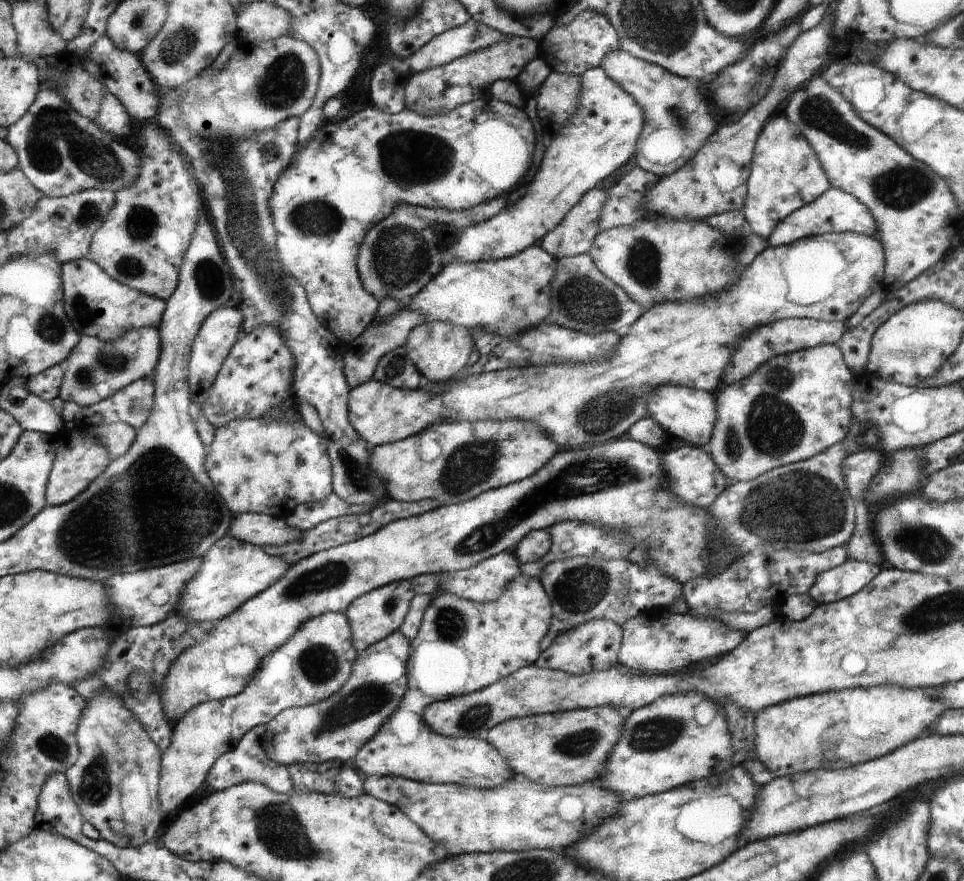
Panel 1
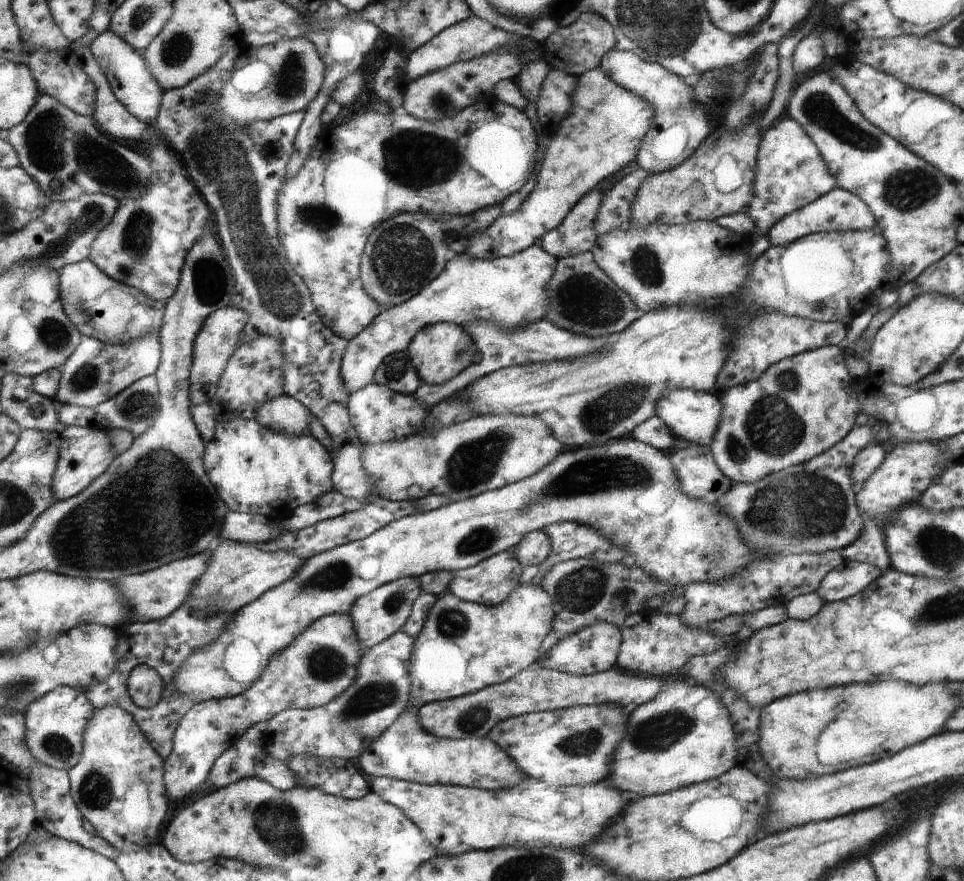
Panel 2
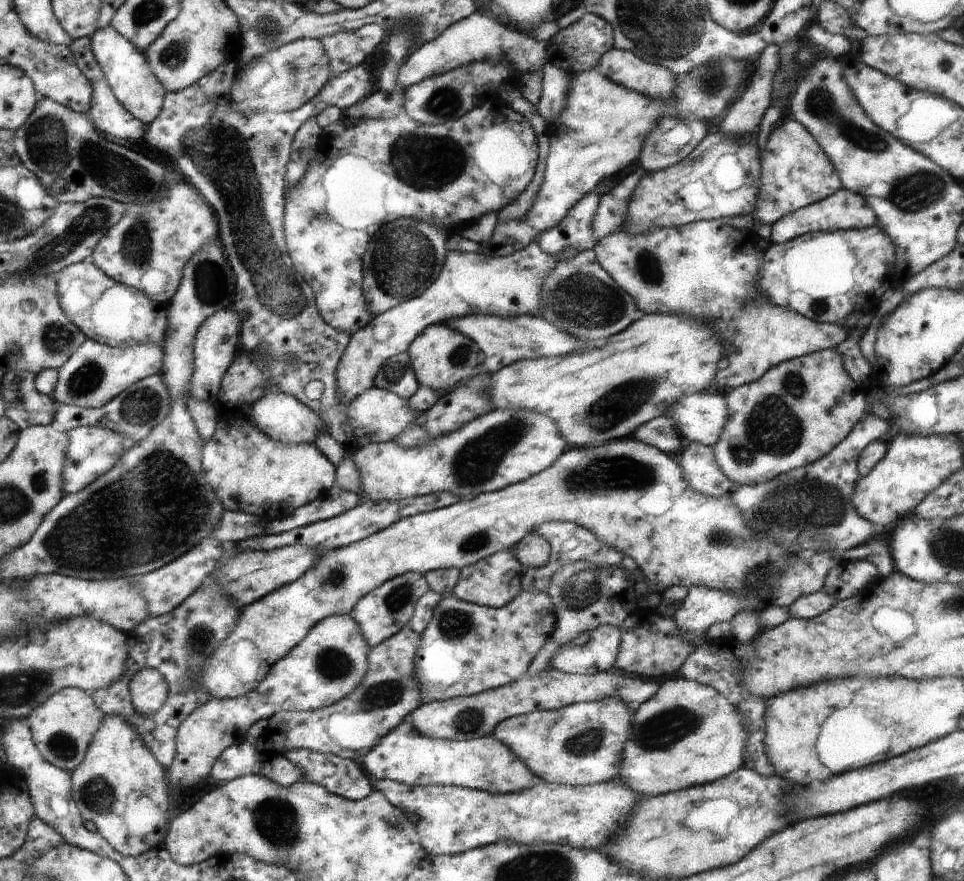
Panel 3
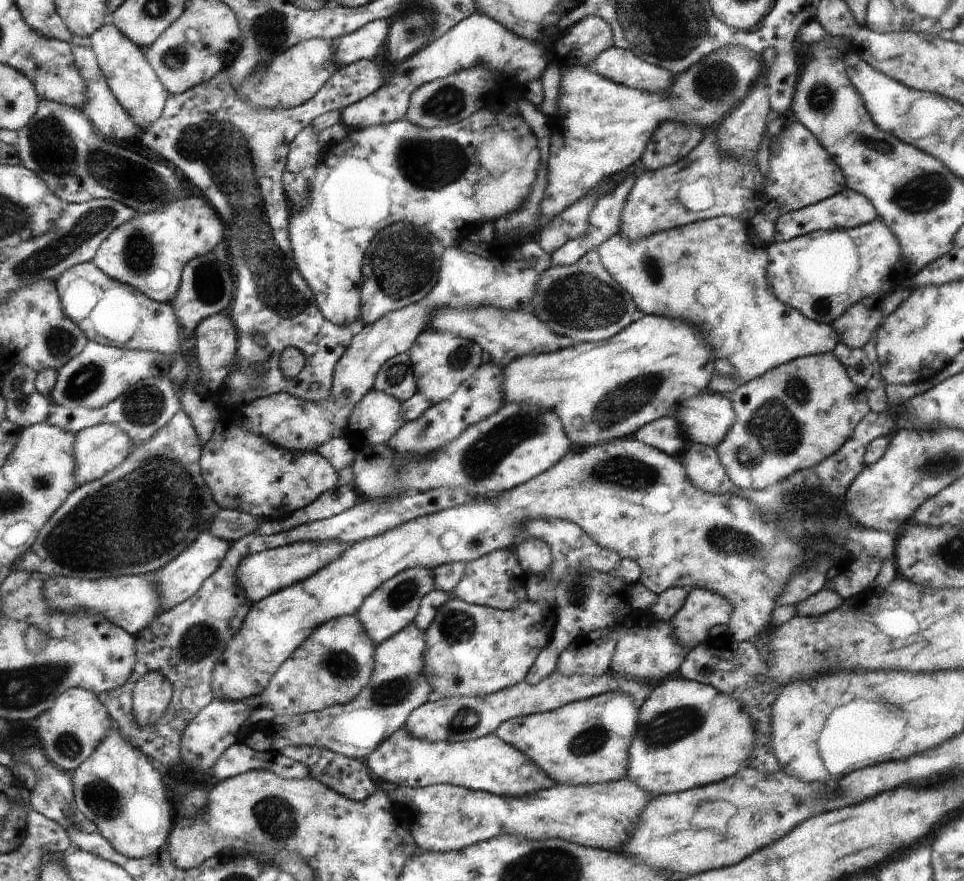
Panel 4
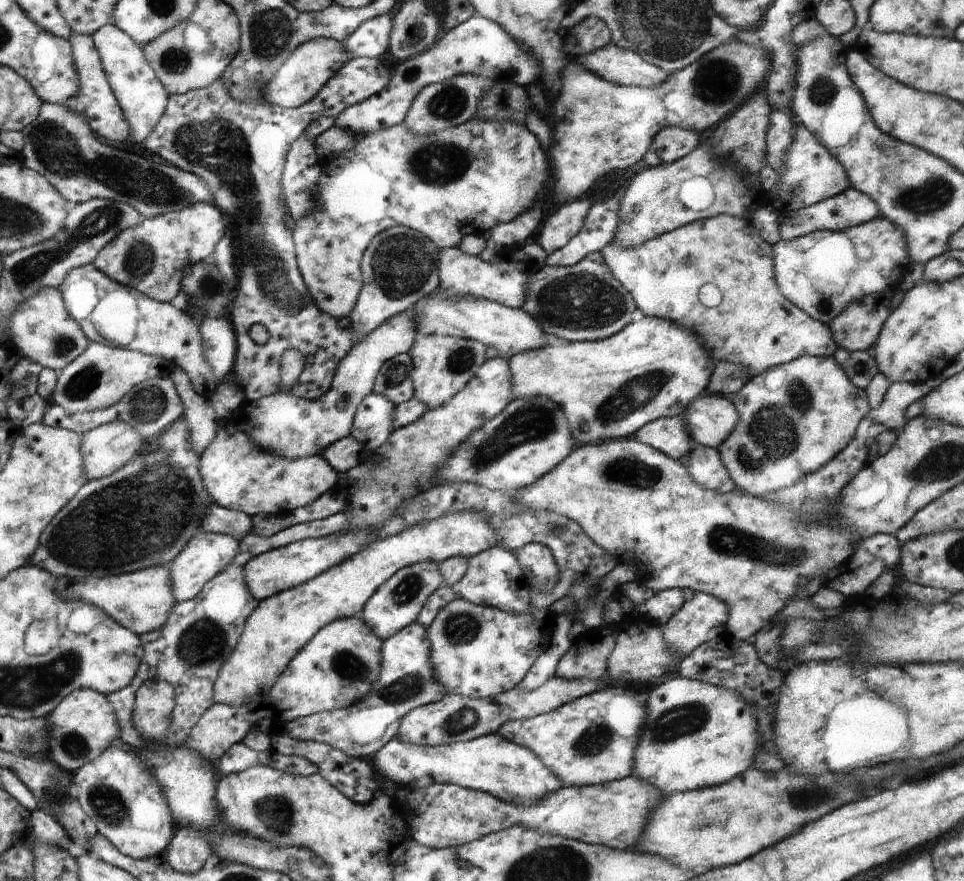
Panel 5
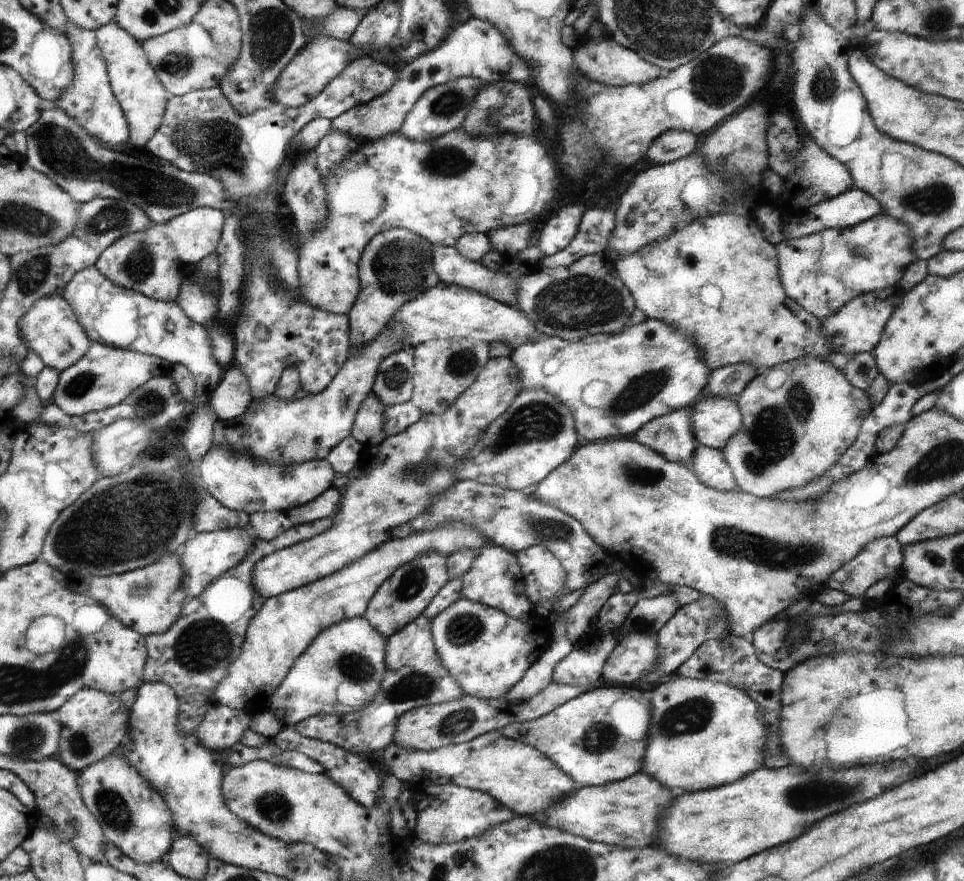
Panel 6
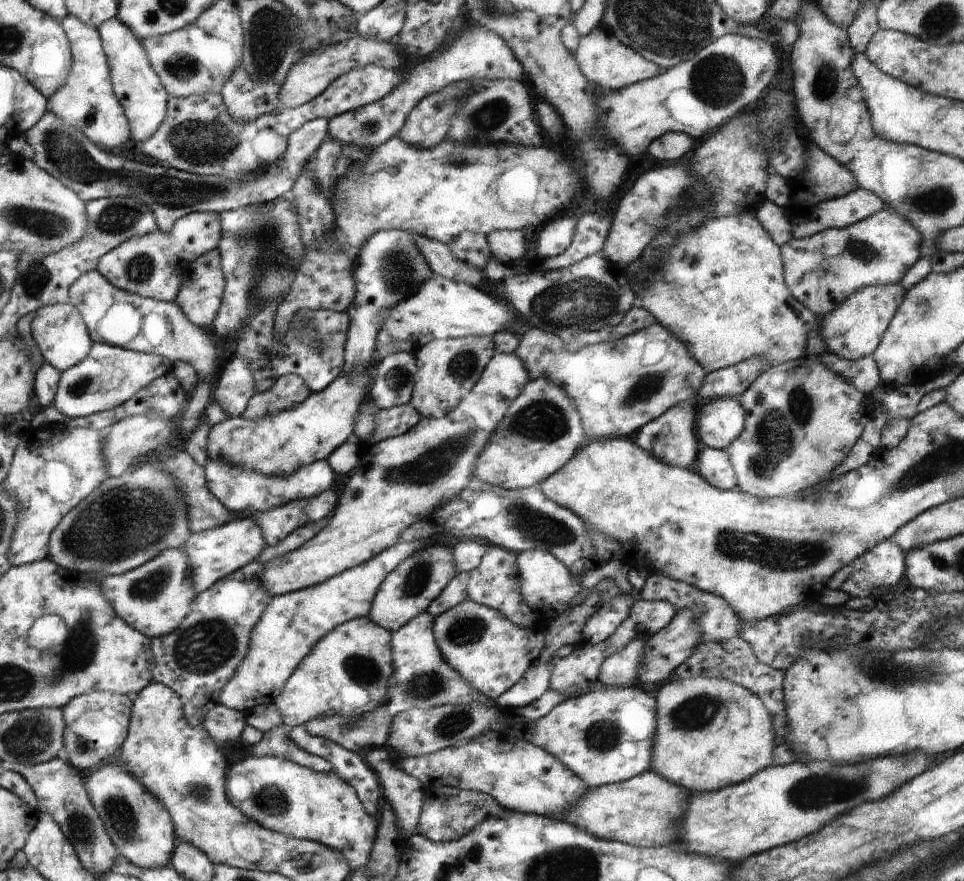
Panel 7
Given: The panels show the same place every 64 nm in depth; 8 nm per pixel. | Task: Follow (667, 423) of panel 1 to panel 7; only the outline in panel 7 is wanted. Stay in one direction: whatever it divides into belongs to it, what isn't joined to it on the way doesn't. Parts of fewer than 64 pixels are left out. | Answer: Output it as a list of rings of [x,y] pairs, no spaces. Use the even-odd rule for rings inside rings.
[[[737,398],[703,401],[699,433],[706,447],[726,450],[746,428],[746,410]]]

